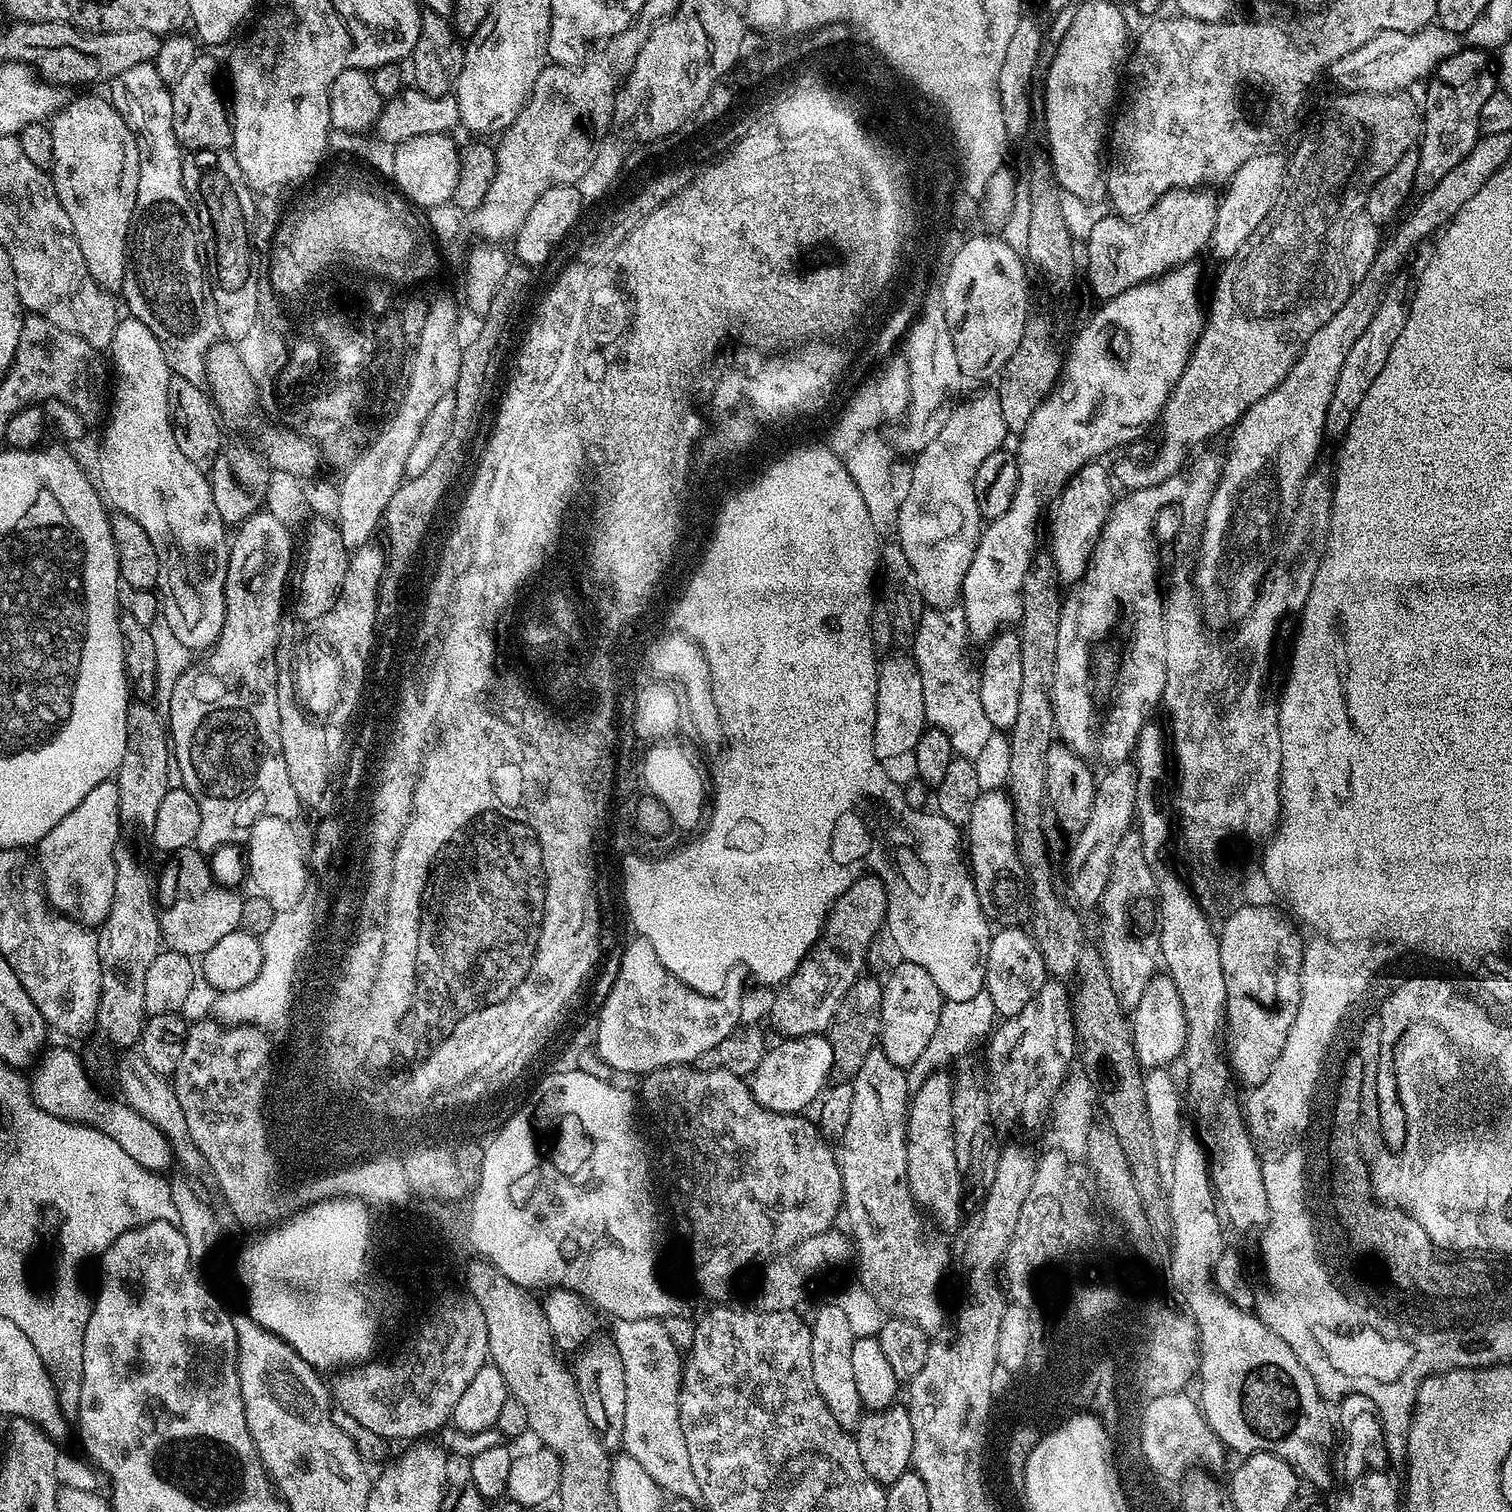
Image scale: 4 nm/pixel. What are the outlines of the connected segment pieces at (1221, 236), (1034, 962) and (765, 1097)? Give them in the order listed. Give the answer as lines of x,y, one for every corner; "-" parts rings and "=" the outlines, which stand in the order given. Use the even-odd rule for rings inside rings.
1276,150
1257,152
1255,156
1246,158
1242,166
1238,166
1238,170
1223,189
1224,197
1219,197
1216,206
1216,225
1210,245
1210,253
1212,252
1214,259
1220,260
1219,262
1228,261
1234,254
1238,254
1242,242
1246,242
1246,238
1250,238
1250,234
1258,230
1262,218
1270,214
1278,198
1285,171
1285,157
1280,157
=
1004,926
993,935
986,958
984,983
985,991
990,994
991,1001
1001,1017
1007,1018
1024,1010
1037,996
1047,979
1044,955
1035,939
1023,927
=
824,1034
793,1036
779,1042
781,1044
777,1048
776,1045
769,1047
762,1062
758,1062
758,1066
752,1071
750,1087
756,1101
766,1110
800,1114
816,1095
817,1099
825,1091
832,1076
833,1051

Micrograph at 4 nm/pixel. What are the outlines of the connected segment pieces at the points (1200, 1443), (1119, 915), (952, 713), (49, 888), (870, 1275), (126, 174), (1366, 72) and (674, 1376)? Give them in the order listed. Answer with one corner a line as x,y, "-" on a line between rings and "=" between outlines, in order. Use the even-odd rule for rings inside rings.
1183,1391
1153,1395
1147,1401
1147,1424
1144,1424
1144,1448
1148,1457
1160,1472
1180,1472
1188,1464
1205,1461
1206,1464
1220,1464
1220,1453
1225,1447
1212,1433
1212,1427
1204,1421
1204,1413
1195,1399
=
1129,830
1114,852
1112,873
1098,905
1099,911
1104,911
1100,920
1100,940
1104,943
1102,955
1110,988
1125,1012
1132,1012
1140,1004
1146,986
1157,973
1156,964
1161,963
1159,945
1156,942
1147,944
1140,930
1148,924
1144,912
1152,912
1154,908
1156,886
1152,869
1143,857
1140,833
=
932,606
918,622
910,655
922,676
925,721
948,735
952,751
959,759
976,762
987,750
994,729
990,718
986,718
986,710
982,710
977,669
968,665
968,644
970,637
963,607
=
109,778
102,781
46,838
42,838
38,845
38,867
40,878
44,882
44,895
48,897
48,903
62,916
68,916
78,924
85,926
100,926
110,914
111,903
114,901
115,884
115,856
118,849
116,839
122,833
122,821
120,818
120,803
118,802
118,786
115,779
=
875,1046
851,1081
854,1086
854,1106
850,1106
850,1122
846,1134
838,1141
838,1159
844,1187
843,1215
848,1215
847,1231
852,1237
855,1253
860,1256
859,1287
874,1298
885,1317
914,1322
930,1338
941,1335
944,1328
944,1308
940,1305
940,1278
948,1268
948,1250
938,1237
929,1240
920,1221
921,1209
912,1197
908,1185
906,1142
908,1141
908,1073
=
80,96
77,100
69,99
64,107
51,117
52,130
52,166
50,175
52,185
62,202
62,210
70,217
72,233
76,235
86,270
109,294
116,294
124,287
124,267
128,257
128,227
132,225
134,198
138,190
140,159
134,134
126,126
120,112
111,99
100,96
=
1429,26
1416,32
1379,32
1350,54
1334,62
1330,77
1340,90
1349,92
1398,92
1411,89
1415,80
1428,78
1443,60
1462,48
1451,28
=
638,1319
622,1320
615,1323
612,1341
622,1361
622,1374
625,1379
625,1401
623,1402
623,1438
621,1447
640,1466
650,1478
654,1479
667,1495
668,1493
682,1498
692,1504
703,1503
701,1486
694,1478
690,1467
690,1456
686,1449
686,1440
682,1435
681,1420
678,1414
683,1357
678,1352
666,1324
661,1320

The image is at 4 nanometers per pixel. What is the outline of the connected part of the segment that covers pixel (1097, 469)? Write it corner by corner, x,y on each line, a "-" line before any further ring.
1093,462
1084,464
1076,471
1075,476
1064,485
1064,491
1060,493
1056,504
1056,517
1052,520
1052,561
1056,567
1056,578
1061,585
1071,586
1081,580
1088,569
1088,559
1092,557
1092,551
1096,543
1100,541
1100,535
1104,529
1104,523
1110,519
1114,512
1114,495
1112,496
1113,481
1110,479
1109,469
1103,468
1103,463

